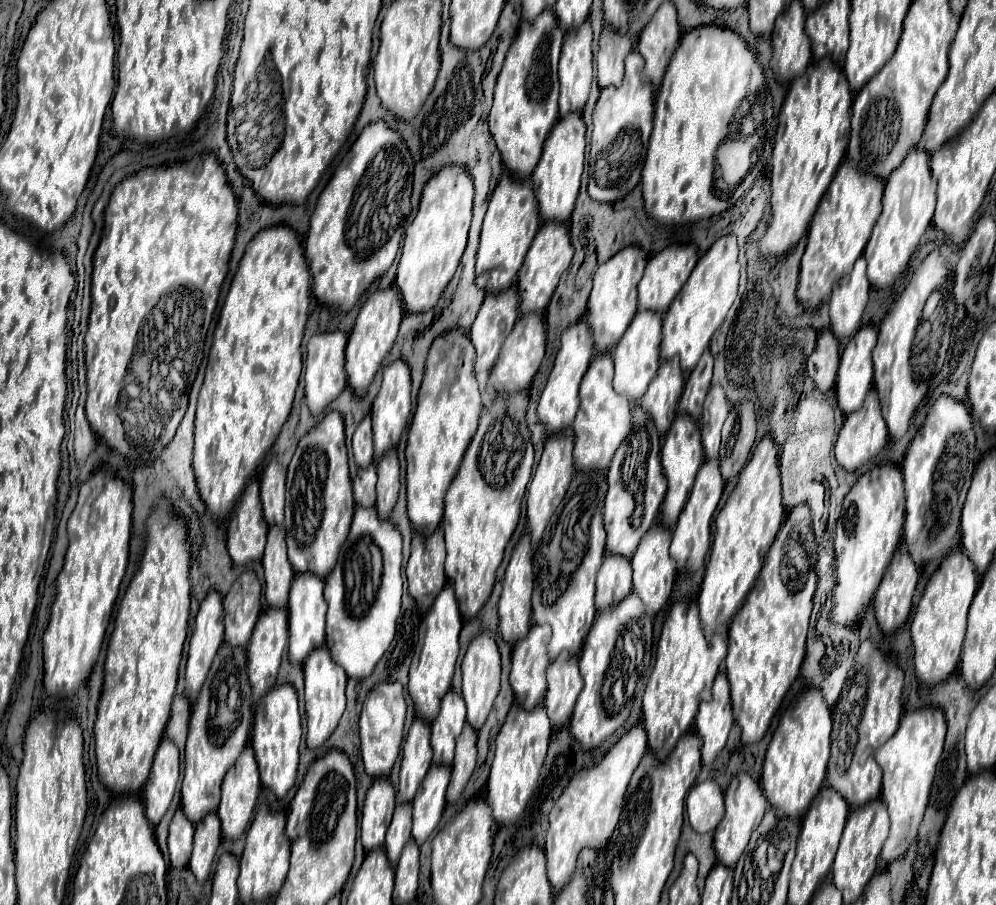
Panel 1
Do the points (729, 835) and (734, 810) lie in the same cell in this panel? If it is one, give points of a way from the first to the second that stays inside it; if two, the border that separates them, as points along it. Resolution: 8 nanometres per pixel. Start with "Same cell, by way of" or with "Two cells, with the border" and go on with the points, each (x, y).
Same cell, by way of (735, 825)

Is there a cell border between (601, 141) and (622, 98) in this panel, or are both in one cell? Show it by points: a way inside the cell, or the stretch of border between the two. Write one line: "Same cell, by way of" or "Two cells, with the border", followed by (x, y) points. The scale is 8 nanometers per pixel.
Same cell, by way of (615, 122)

